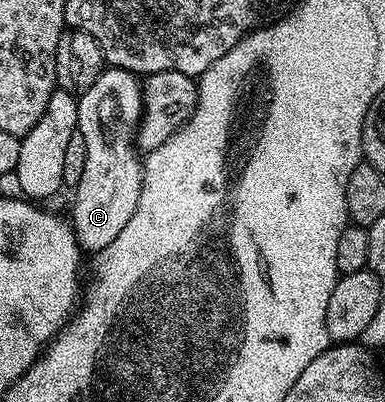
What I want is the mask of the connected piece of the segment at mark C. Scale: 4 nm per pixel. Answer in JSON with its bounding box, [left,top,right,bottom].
[70,66,144,254]

